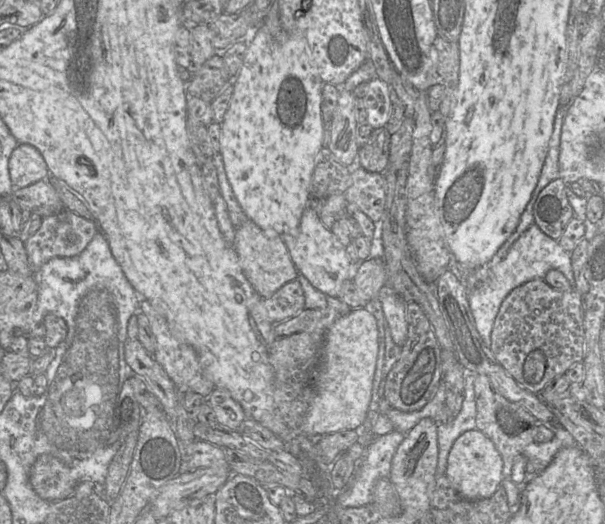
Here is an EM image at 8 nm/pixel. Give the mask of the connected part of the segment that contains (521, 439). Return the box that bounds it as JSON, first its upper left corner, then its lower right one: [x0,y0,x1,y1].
[474,374,537,480]

